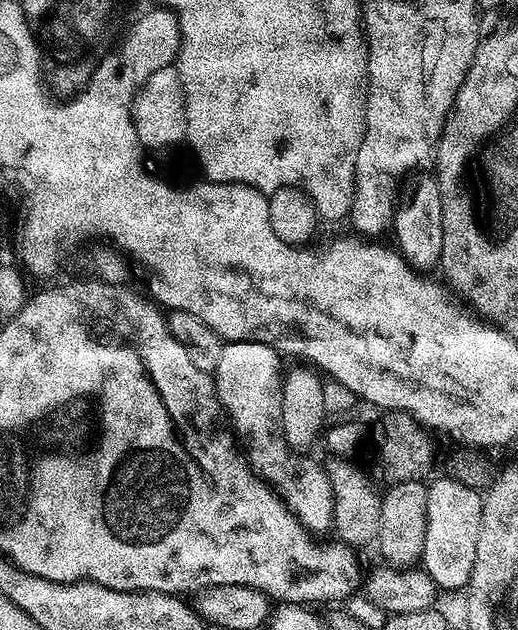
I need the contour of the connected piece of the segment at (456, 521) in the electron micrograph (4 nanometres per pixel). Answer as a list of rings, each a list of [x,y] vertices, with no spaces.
[[[440,477],[428,486],[427,524],[425,525],[425,549],[421,560],[422,570],[435,582],[436,588],[455,591],[466,588],[473,573],[473,561],[477,557],[477,539],[481,534],[481,509],[483,495],[460,481]]]

